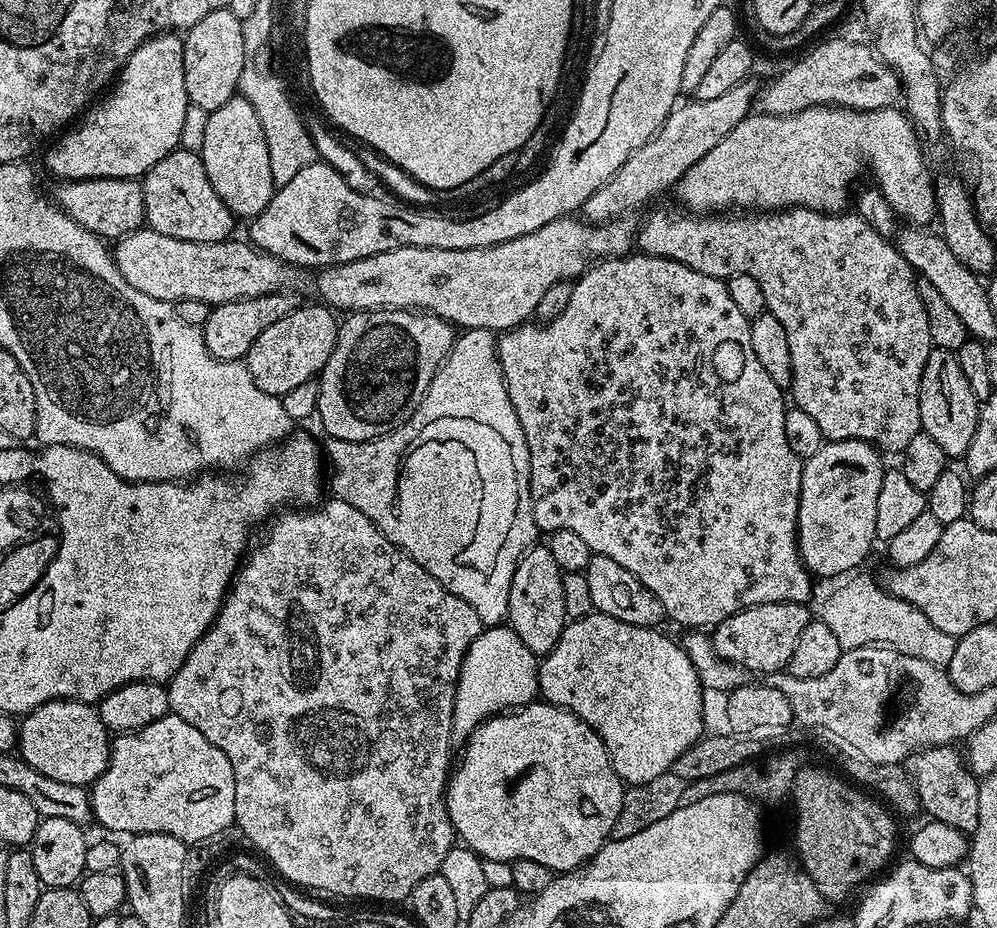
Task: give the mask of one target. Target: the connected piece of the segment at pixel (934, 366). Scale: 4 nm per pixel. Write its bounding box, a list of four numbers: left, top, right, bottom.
[920,348,980,458]

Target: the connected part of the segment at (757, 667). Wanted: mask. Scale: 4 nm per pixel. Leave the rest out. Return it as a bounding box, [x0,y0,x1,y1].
[711,602,814,674]

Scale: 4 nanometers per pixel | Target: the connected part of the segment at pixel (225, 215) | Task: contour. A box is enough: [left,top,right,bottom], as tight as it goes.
[142,147,238,244]

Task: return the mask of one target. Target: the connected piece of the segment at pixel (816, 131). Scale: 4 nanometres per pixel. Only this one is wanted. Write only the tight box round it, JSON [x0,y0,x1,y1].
[674,106,937,226]

